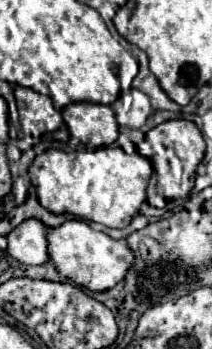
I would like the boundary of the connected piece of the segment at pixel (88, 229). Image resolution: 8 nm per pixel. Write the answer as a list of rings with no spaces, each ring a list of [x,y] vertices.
[[[72,219],[48,231],[48,255],[56,271],[68,277],[72,283],[86,287],[90,291],[112,289],[118,281],[124,279],[128,267],[132,265],[132,251],[126,239],[112,239],[102,231],[96,231],[89,223]]]

